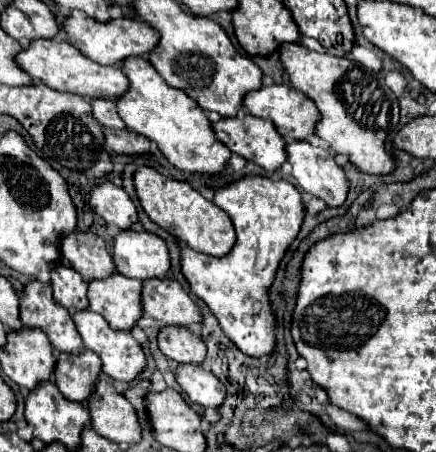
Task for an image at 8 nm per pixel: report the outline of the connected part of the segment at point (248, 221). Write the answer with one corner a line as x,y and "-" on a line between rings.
244,176
242,180
216,190
214,202
232,218
236,244
232,252
220,260
182,246
182,272
190,290
206,302
226,336
244,354
252,358
270,356
276,352
276,316
268,292
280,260
300,232
304,220
302,196
286,180
274,182
262,176

